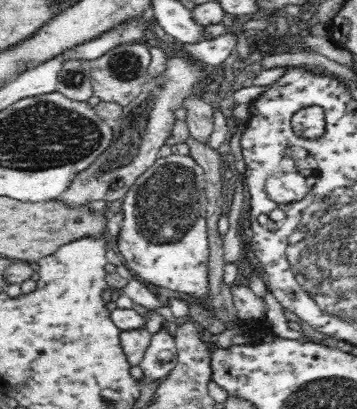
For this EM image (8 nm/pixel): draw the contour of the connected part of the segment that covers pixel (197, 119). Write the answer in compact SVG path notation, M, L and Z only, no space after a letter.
M187 98L184 102L183 115L181 117L186 122L190 135L196 138L202 145L206 145L206 140L213 131L212 107L200 98Z

